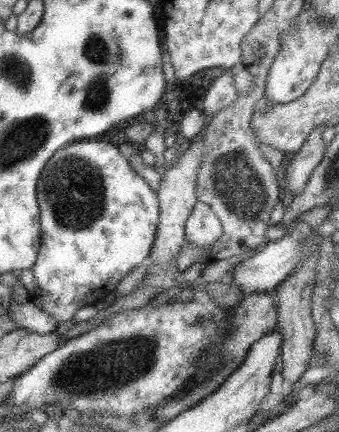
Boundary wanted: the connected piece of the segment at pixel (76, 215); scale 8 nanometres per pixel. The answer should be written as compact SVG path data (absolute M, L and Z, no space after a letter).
M89 141L75 142L69 145L64 145L59 148L43 166L41 174L36 185L36 196L38 203L38 224L40 227L40 244L37 250L37 255L31 271L33 271L33 283L35 283L35 292L30 294L29 302L34 303L42 309L45 314L51 316L56 321L56 326L66 321L73 319L75 311L85 305L94 304L94 302L102 298L105 294L113 292L118 281L131 272L134 267L137 267L149 255L155 230L158 222L158 204L155 193L149 189L149 185L131 169L129 162L120 154L118 147L113 141Z

